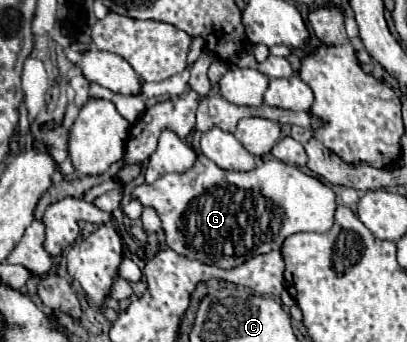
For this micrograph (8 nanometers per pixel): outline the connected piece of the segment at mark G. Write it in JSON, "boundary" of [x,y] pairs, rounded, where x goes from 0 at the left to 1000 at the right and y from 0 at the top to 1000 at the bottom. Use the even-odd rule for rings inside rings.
{"boundary":[[[489,453],[479,488],[450,512],[415,506],[386,523],[386,535],[376,535],[371,547],[346,541],[327,553],[327,576],[342,582],[351,599],[371,599],[386,617],[410,693],[410,722],[464,757],[533,769],[538,781],[582,781],[622,746],[686,728],[695,705],[720,681],[808,675],[818,664],[828,605],[818,553],[779,518],[744,506],[725,482],[666,465],[636,477],[636,488],[622,500],[553,500],[514,471],[504,453]]]}

